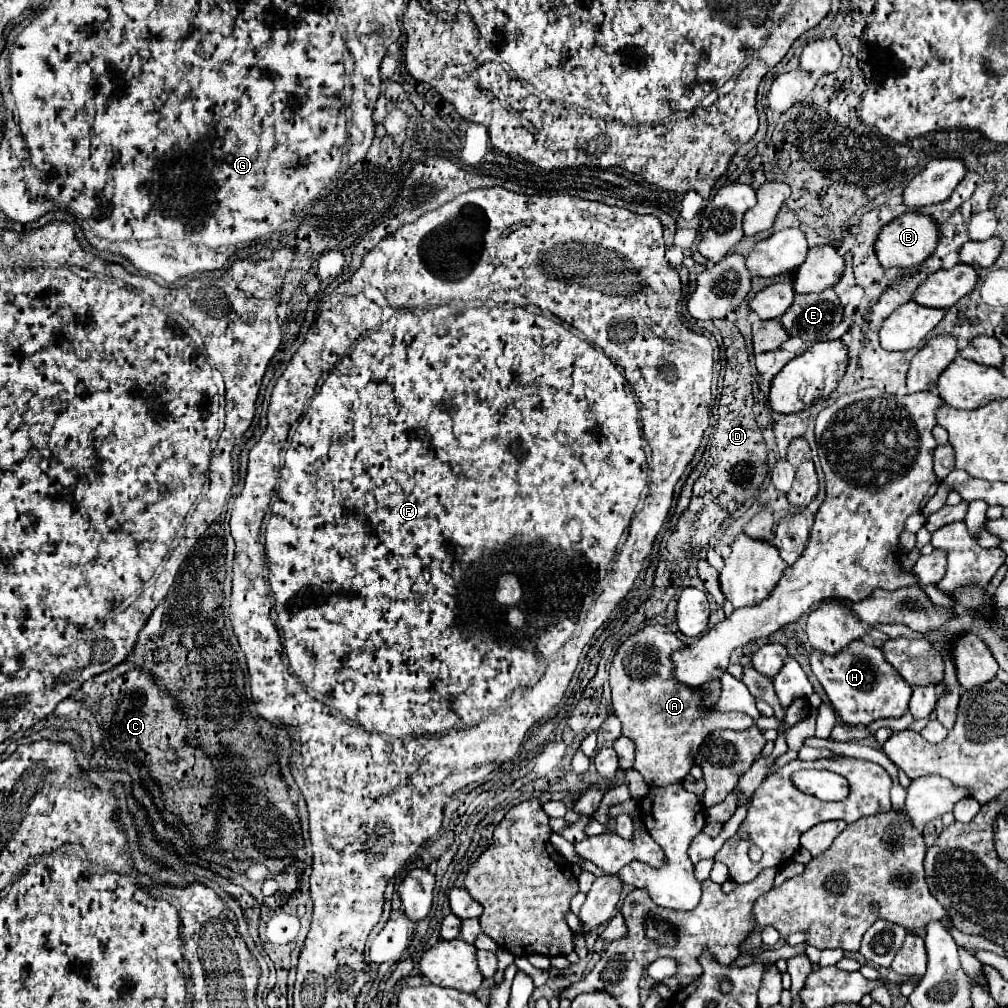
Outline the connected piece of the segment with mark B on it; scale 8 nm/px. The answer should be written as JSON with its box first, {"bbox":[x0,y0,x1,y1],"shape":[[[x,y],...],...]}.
{"bbox":[876,211,940,267],"shape":[[[908,211],[882,227],[876,239],[876,255],[884,267],[914,267],[926,261],[936,251],[938,241],[940,231],[936,219],[918,211]]]}

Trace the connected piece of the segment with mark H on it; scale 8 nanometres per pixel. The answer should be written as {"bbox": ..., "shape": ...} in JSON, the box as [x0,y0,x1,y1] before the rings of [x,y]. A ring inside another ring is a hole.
{"bbox":[810,641,912,725],"shape":[[[852,641],[838,655],[824,655],[812,651],[810,667],[820,685],[824,687],[832,707],[840,713],[848,725],[868,725],[870,721],[882,717],[902,717],[908,711],[908,701],[912,695],[912,685],[908,685],[900,673],[888,665],[882,651],[864,641]]]}

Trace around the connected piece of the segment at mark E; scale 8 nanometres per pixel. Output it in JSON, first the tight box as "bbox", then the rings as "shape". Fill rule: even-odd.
{"bbox":[780,289,844,343],"shape":[[[824,289],[818,295],[796,295],[792,307],[782,315],[780,323],[790,337],[816,343],[824,341],[828,331],[832,331],[842,321],[842,311],[844,307],[840,305],[834,289]]]}

